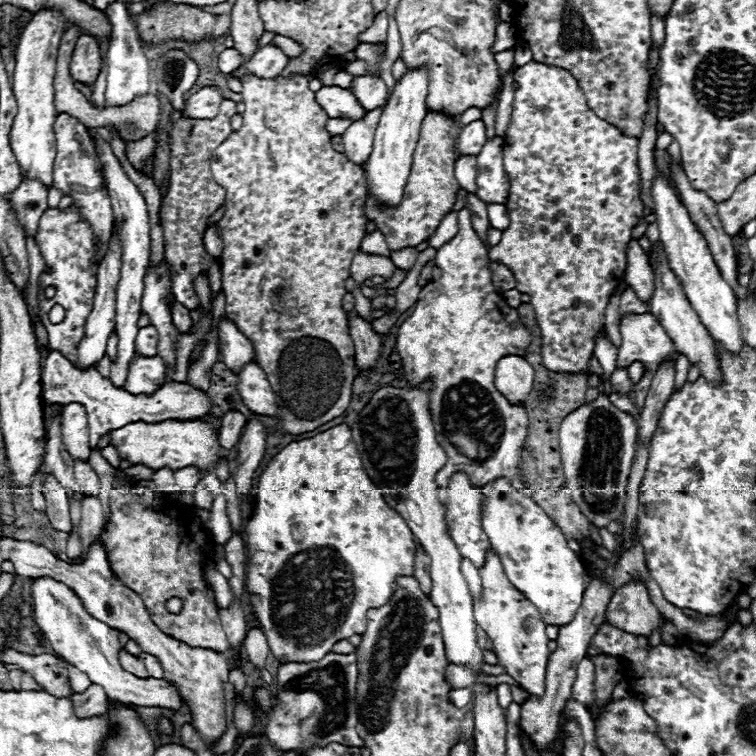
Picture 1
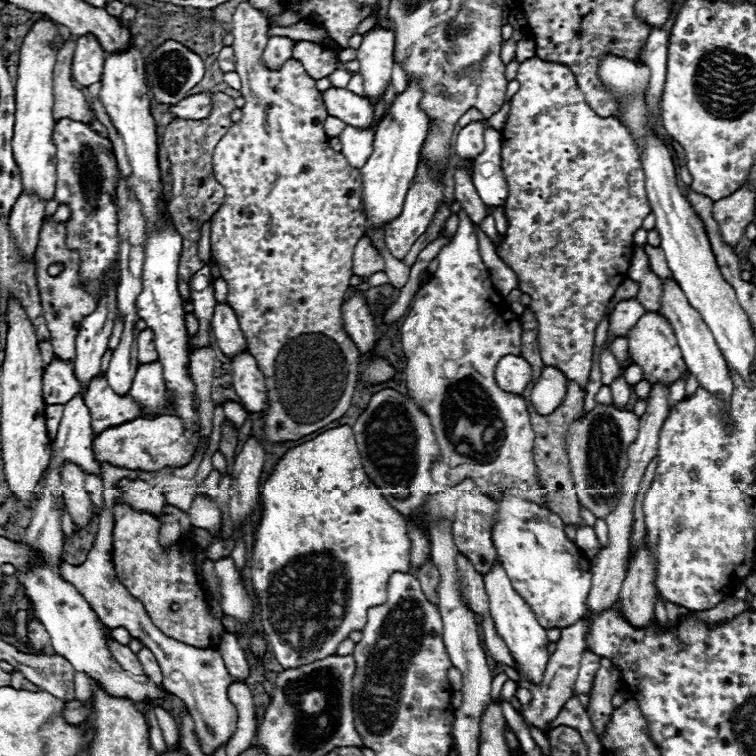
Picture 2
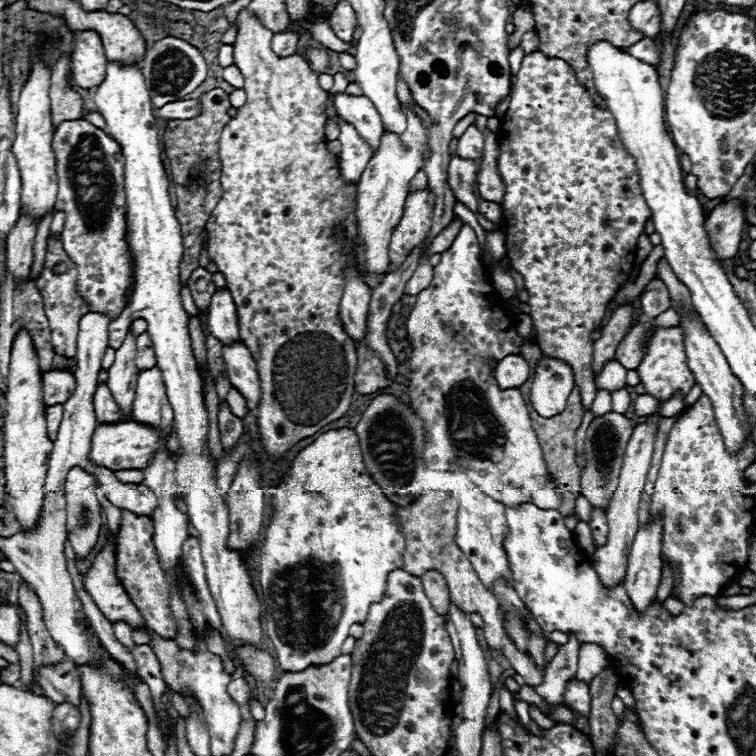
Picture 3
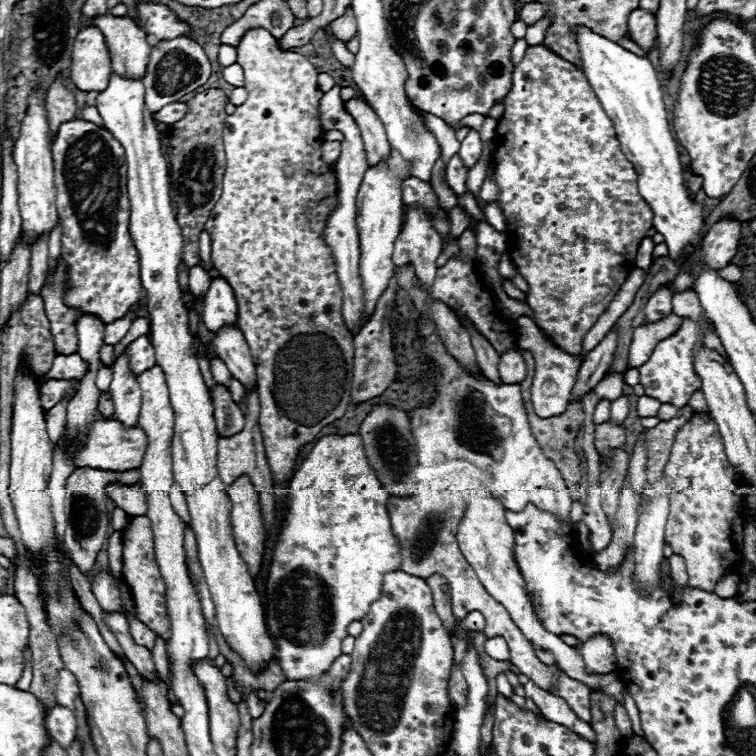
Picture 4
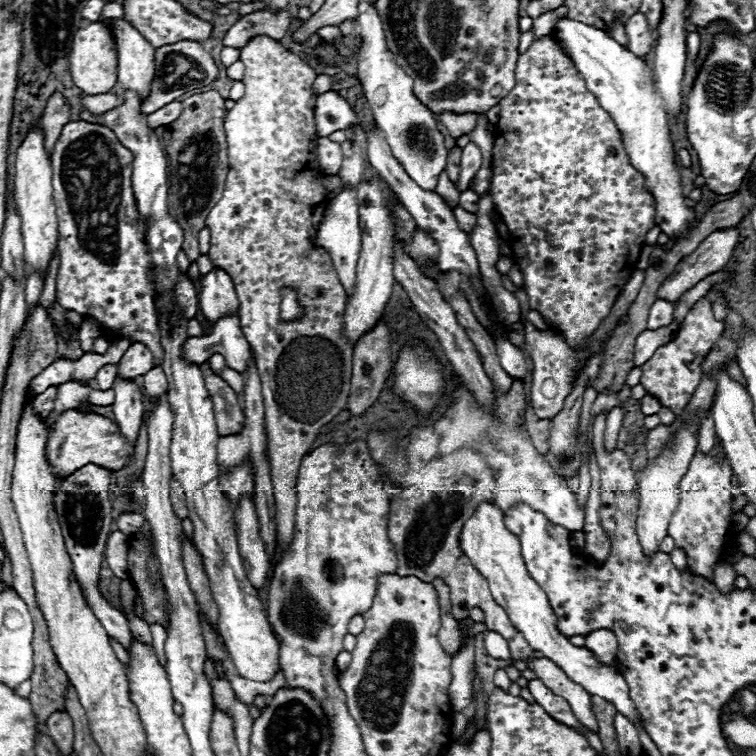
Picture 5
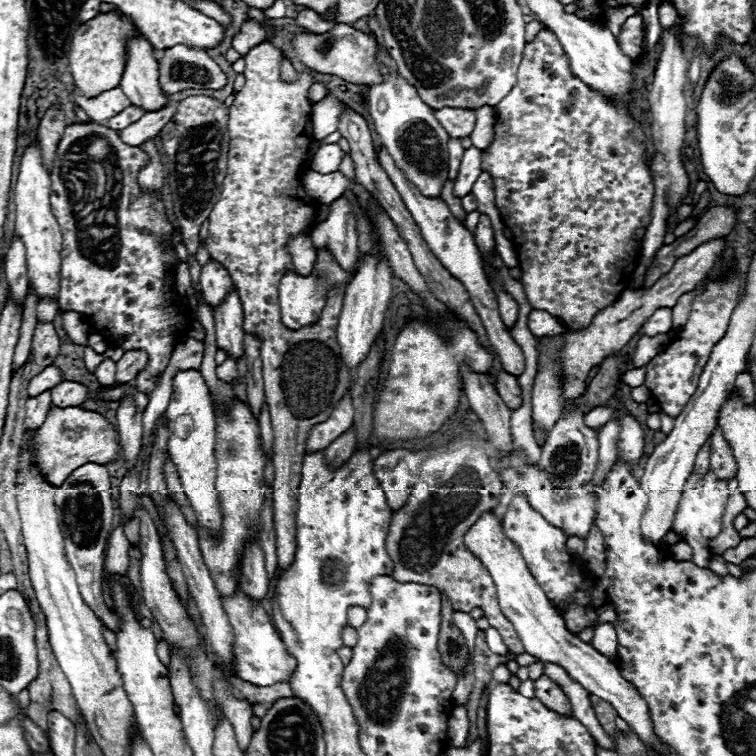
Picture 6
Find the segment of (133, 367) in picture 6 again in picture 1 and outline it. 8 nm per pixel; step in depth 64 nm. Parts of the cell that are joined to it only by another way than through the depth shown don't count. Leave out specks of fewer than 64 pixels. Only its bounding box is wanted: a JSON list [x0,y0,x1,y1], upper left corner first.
[136,326,158,356]

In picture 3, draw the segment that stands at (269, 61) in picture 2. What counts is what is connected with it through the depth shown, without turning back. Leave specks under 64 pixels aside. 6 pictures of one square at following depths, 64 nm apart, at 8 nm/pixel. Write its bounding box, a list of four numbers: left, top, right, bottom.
[272,30,302,58]

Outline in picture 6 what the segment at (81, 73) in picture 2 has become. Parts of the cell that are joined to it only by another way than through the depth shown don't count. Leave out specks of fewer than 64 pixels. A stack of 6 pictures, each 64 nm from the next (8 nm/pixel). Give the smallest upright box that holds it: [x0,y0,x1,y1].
[70,10,142,98]

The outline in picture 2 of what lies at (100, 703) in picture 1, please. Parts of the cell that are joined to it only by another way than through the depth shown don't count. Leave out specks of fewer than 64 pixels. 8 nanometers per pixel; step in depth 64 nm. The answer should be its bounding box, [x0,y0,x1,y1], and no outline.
[62,700,92,726]

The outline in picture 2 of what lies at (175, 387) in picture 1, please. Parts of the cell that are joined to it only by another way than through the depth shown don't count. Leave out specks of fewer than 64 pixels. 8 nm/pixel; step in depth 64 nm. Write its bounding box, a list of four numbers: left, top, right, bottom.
[44,360,140,436]

